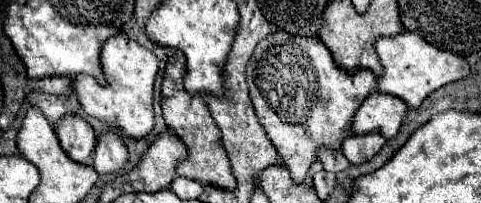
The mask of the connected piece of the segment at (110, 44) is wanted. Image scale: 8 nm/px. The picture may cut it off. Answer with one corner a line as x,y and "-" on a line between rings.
125,34
113,36
113,40
105,42
105,50
101,50
101,64
107,76
107,86
95,82
93,76
77,76
75,92
83,106
83,110
107,122
113,128
121,128
127,136
141,140
145,138
155,122
153,122
153,86
159,72
157,58
147,48
139,46
135,40
129,40

